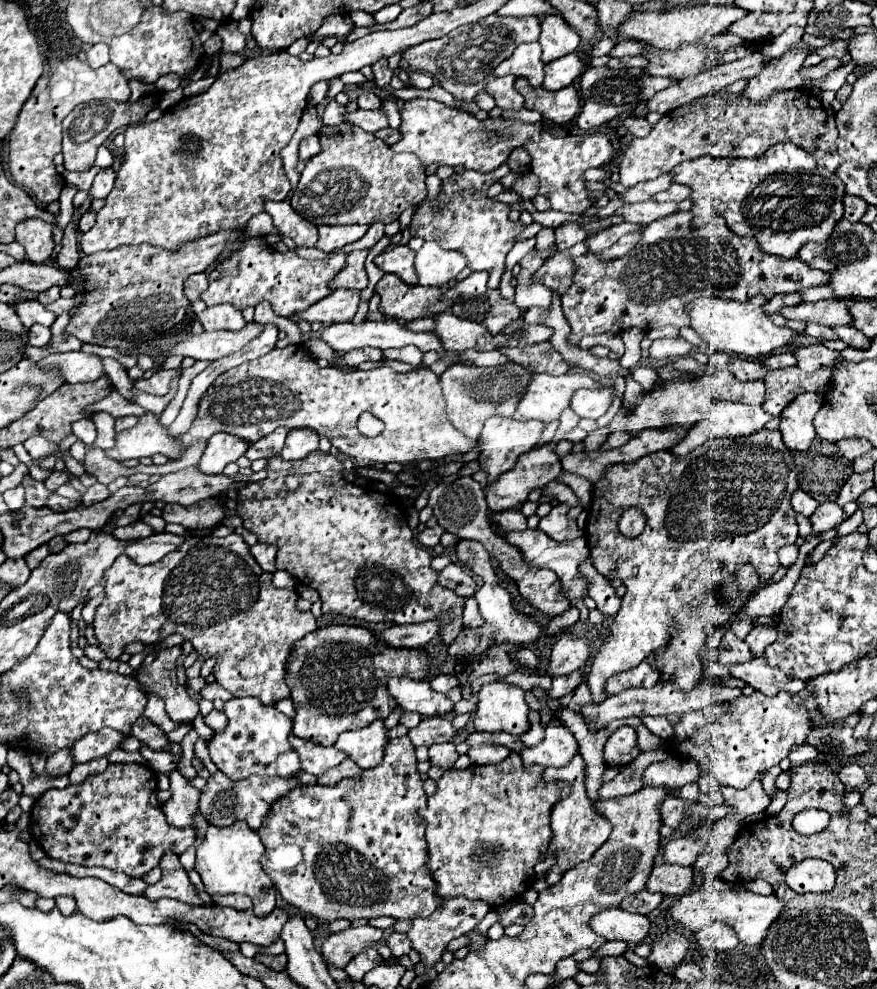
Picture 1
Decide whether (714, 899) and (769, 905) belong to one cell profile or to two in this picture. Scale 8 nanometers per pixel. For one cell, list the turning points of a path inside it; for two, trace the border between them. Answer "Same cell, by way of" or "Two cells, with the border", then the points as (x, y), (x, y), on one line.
Same cell, by way of (740, 902)

